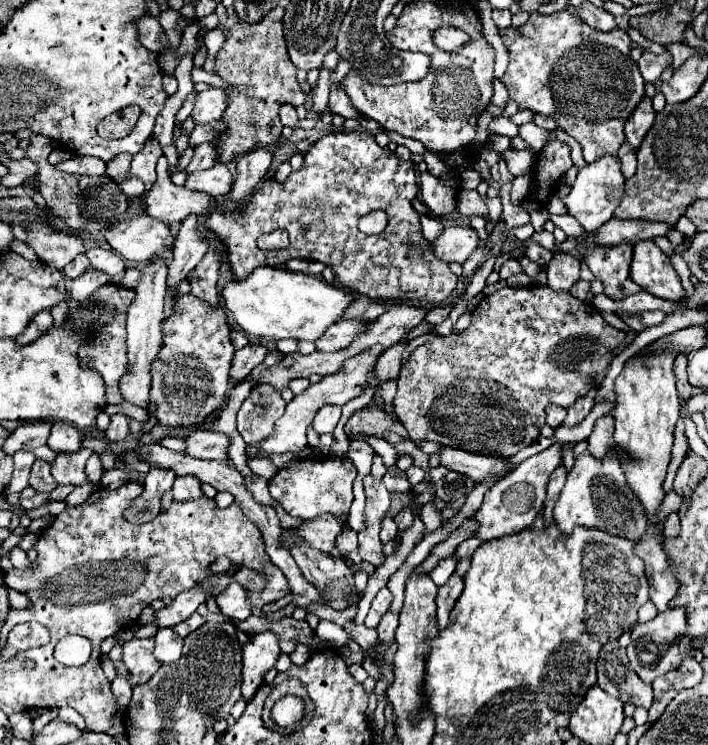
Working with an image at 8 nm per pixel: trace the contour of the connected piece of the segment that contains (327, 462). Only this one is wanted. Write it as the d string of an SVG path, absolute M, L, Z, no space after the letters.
M308 457L280 469L268 483L269 492L289 515L299 519L314 519L332 513L346 521L352 503L352 483L358 471L348 457Z

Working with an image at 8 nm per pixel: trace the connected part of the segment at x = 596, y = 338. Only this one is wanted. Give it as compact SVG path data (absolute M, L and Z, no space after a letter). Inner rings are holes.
M528 285L528 287L504 287L488 297L484 297L478 307L474 309L474 319L470 323L468 329L460 331L460 333L450 333L446 337L436 337L430 343L420 345L412 355L410 361L402 367L400 377L398 377L398 393L392 401L394 407L394 415L400 419L400 423L406 427L410 439L420 445L422 441L438 441L440 445L446 447L458 447L464 451L476 451L476 453L490 453L490 455L498 455L498 457L512 457L516 455L520 449L528 447L538 435L540 435L540 425L546 423L546 407L550 405L558 405L558 407L570 407L580 395L584 395L592 385L592 373L600 371L600 369L608 369L610 361L612 361L612 349L616 349L620 343L624 343L626 333L618 331L614 327L610 327L602 315L590 305L584 303L576 297L572 297L568 291L550 291L550 287L546 285Z

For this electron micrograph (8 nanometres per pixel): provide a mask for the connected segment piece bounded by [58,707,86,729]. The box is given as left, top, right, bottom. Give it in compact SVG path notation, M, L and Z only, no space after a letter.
M62 707L58 717L60 717L60 719L64 719L64 721L68 721L68 723L78 725L80 729L86 729L86 723L84 723L82 715L78 715L78 711L74 711L74 709L70 709L70 707Z

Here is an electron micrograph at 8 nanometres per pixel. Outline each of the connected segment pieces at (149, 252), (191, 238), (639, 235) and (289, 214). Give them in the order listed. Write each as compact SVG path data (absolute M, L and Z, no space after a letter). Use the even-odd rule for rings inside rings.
M146 215L120 219L114 227L104 231L104 239L126 261L136 263L166 255L174 243L166 223Z
M188 215L182 221L174 251L172 251L172 263L168 267L168 279L166 285L172 293L172 299L176 299L178 285L188 279L188 273L202 261L208 245L204 243L202 233L198 231L198 215Z
M610 219L604 223L598 231L592 233L592 237L600 245L616 245L620 241L642 241L642 239L654 239L658 235L668 235L668 231L674 229L674 225L668 223L656 223L656 221L622 221L622 219Z
M352 131L352 133L328 133L320 141L316 141L304 155L304 165L298 171L292 171L284 183L276 179L264 179L264 183L252 193L248 205L242 203L238 209L228 209L224 203L214 205L208 213L204 225L216 233L222 245L226 245L226 261L236 279L246 279L254 267L282 267L290 259L304 261L320 261L330 265L336 273L336 283L358 291L374 301L414 301L418 299L422 305L442 305L452 291L456 289L458 277L450 271L450 267L434 259L428 241L422 235L418 213L412 207L412 199L418 193L416 173L412 161L400 161L394 151L388 147L380 147L374 141L370 131ZM374 209L382 209L388 213L386 231L380 235L364 235L358 229L358 219ZM274 229L286 229L290 235L290 245L284 251L260 251L256 247L256 239L262 233L270 233Z

